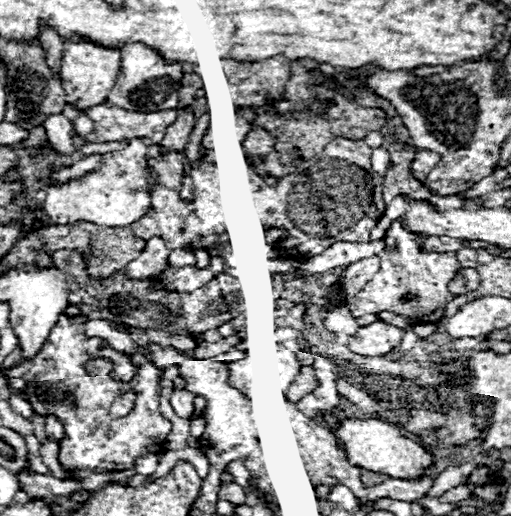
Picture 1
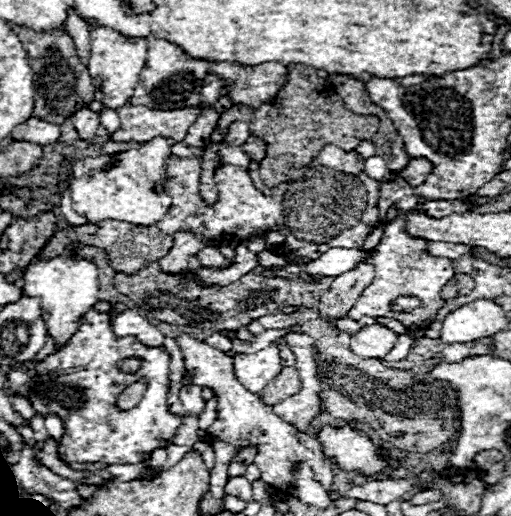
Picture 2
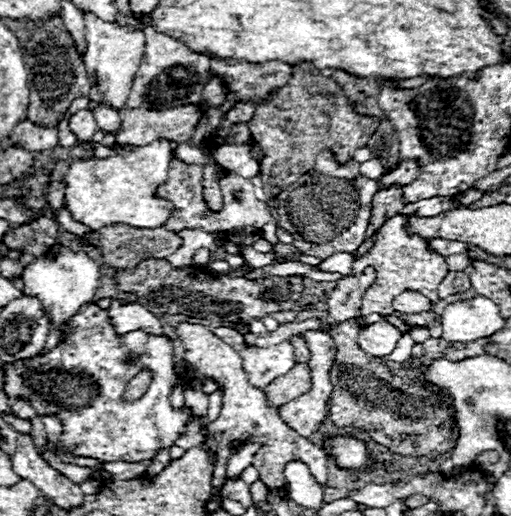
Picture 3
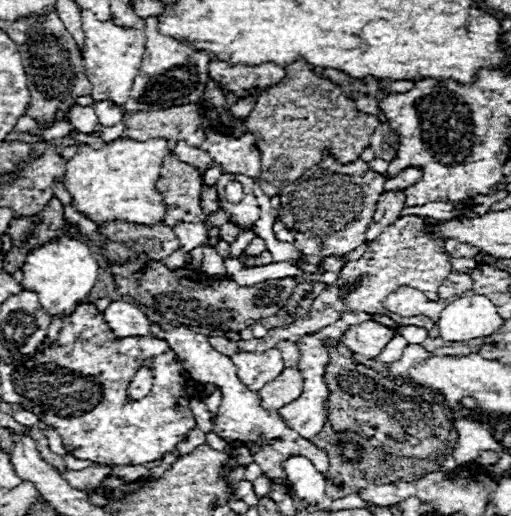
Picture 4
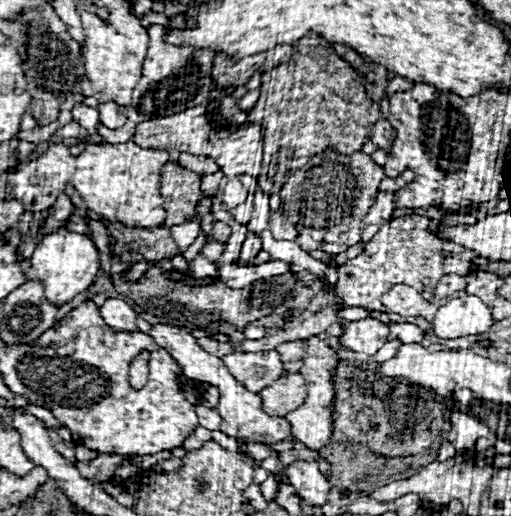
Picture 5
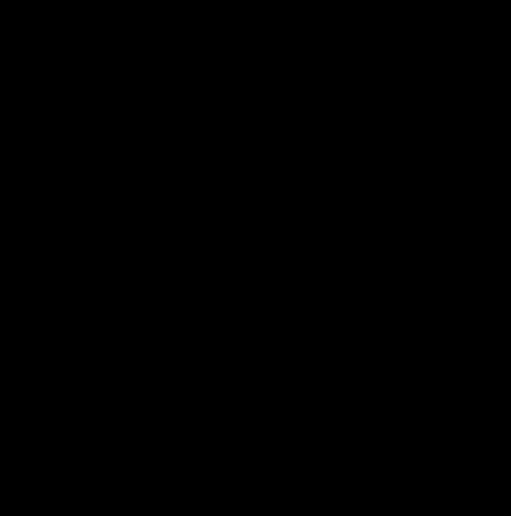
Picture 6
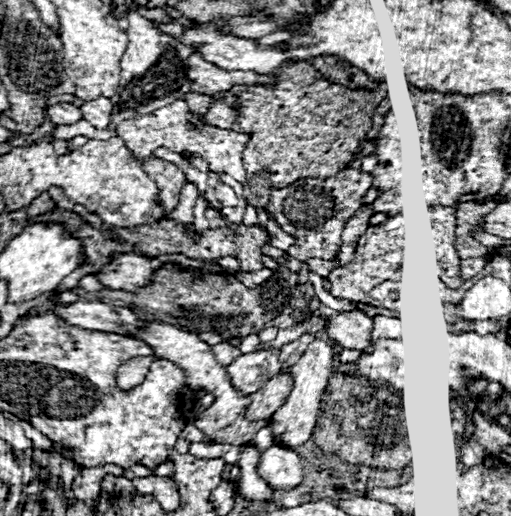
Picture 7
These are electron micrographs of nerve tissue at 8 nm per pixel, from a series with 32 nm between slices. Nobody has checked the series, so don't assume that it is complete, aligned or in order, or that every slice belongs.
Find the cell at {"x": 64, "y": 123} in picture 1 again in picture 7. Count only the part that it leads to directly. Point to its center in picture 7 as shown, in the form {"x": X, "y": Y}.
{"x": 67, "y": 114}

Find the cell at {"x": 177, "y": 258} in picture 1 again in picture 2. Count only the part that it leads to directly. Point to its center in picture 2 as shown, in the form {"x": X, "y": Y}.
{"x": 208, "y": 256}

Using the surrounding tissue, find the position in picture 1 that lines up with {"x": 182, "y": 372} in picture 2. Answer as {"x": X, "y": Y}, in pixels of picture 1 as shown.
{"x": 174, "y": 379}

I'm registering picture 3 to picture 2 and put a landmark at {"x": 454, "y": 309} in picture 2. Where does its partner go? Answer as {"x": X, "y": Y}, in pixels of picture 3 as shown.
{"x": 454, "y": 308}

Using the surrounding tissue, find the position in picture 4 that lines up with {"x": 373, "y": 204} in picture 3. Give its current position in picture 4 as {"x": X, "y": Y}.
{"x": 380, "y": 202}

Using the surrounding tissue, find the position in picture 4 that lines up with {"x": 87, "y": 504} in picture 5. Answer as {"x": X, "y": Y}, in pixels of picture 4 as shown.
{"x": 76, "y": 515}

